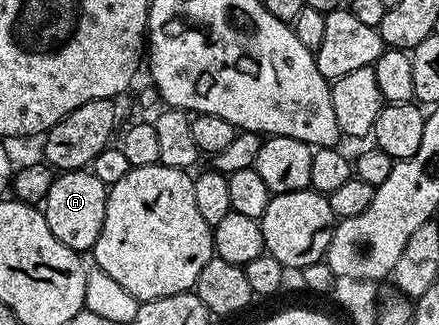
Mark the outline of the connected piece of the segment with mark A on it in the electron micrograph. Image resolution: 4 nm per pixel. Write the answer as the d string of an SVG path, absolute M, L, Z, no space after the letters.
M89 169L55 174L40 210L48 221L48 229L52 229L56 236L56 241L79 253L93 252L100 237L100 229L104 229L107 194L108 185Z

